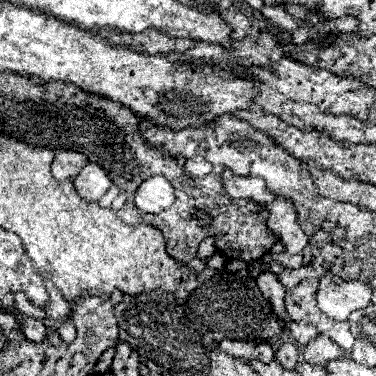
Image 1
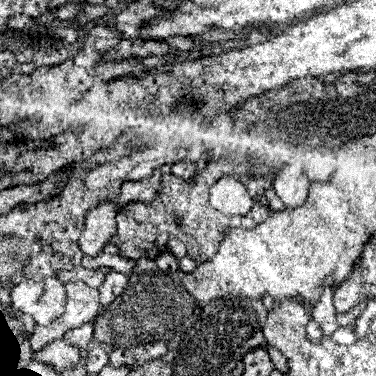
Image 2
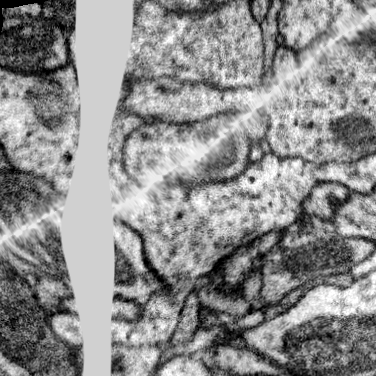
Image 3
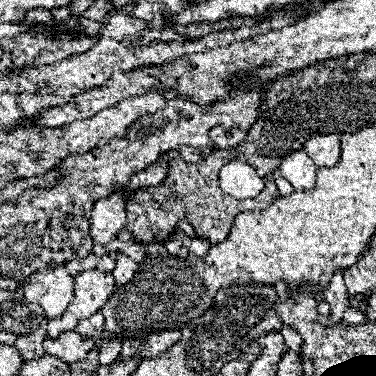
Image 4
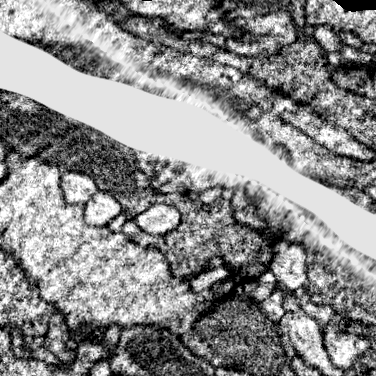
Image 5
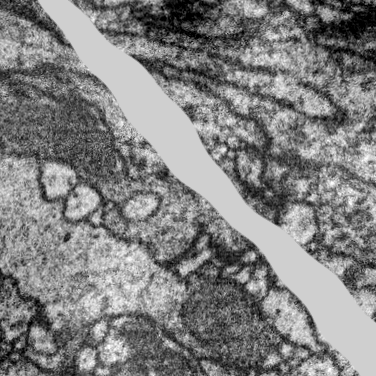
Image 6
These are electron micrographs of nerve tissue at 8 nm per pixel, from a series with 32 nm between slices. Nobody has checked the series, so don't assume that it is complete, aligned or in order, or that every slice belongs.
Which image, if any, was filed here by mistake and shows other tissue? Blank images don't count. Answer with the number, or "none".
3

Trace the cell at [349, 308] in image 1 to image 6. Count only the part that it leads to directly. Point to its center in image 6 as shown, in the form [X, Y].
[365, 302]

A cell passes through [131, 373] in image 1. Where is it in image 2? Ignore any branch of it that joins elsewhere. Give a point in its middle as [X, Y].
[258, 364]

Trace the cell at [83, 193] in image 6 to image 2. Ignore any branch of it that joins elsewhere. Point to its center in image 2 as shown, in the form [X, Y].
[292, 187]

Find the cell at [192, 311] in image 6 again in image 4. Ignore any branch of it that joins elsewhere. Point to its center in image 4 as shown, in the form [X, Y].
[305, 237]

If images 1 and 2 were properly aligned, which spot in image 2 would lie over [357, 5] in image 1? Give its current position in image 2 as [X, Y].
[10, 3]

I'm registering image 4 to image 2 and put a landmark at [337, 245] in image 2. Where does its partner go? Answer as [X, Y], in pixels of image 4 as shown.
[347, 224]

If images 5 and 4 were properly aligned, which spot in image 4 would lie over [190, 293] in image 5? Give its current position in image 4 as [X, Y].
[207, 256]

